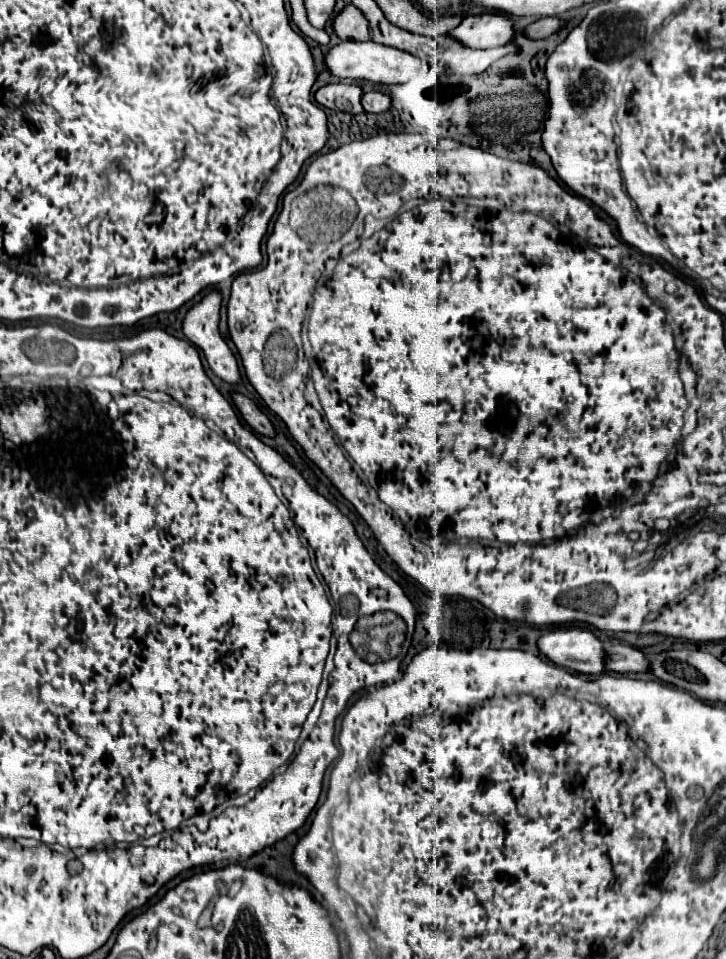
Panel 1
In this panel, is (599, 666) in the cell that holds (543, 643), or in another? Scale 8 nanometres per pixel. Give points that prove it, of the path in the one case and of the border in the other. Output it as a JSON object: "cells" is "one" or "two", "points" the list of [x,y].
{"cells":"one","points":[[557,650],[596,659]]}

